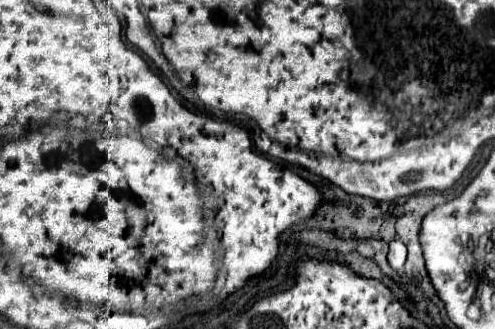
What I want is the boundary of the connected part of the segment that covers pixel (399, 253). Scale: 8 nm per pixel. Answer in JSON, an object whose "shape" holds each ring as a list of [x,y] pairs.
{"shape":[[[400,240],[390,242],[390,252],[388,252],[388,264],[394,270],[400,270],[406,260],[406,246]]]}

